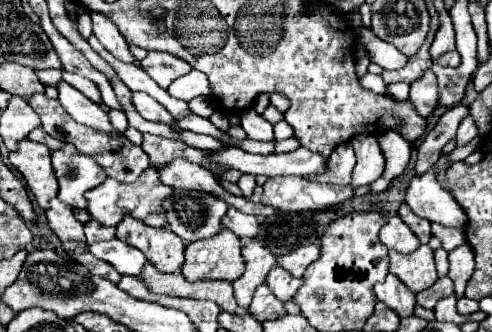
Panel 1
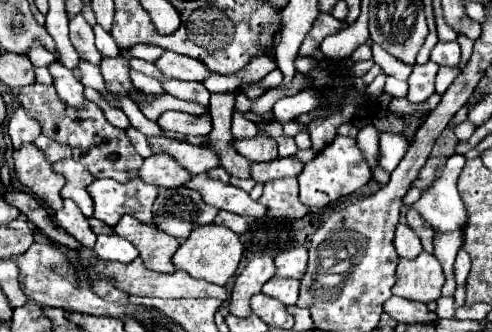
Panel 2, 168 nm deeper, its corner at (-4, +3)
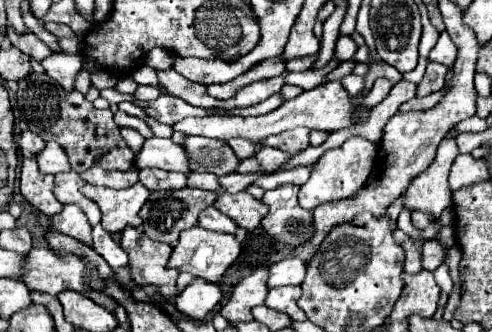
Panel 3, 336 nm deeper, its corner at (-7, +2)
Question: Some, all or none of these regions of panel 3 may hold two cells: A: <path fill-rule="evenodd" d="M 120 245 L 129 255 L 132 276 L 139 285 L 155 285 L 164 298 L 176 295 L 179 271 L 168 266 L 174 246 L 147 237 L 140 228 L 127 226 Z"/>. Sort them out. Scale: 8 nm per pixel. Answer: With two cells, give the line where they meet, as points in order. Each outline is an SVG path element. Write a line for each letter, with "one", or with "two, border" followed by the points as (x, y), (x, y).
A: one

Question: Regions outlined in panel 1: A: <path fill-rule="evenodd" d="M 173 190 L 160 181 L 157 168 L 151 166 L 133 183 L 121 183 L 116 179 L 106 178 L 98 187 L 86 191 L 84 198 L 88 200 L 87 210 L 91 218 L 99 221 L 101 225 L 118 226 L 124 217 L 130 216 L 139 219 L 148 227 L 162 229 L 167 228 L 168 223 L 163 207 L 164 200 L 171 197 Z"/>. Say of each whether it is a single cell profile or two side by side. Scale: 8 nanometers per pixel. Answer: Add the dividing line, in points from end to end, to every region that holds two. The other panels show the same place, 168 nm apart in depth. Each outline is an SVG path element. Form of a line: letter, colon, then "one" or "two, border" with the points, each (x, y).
A: one

